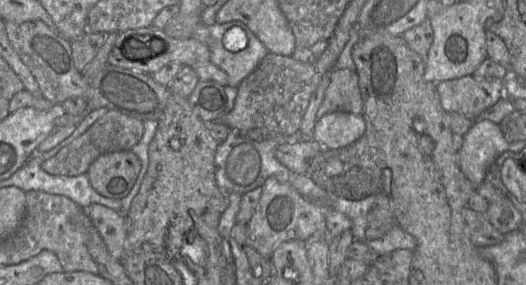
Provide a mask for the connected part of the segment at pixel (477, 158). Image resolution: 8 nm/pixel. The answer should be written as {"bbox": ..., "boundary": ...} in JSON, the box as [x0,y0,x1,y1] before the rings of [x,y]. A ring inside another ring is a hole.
{"bbox":[458,119,508,186],"boundary":[[[489,119],[474,121],[463,136],[458,153],[460,170],[474,186],[479,186],[489,166],[501,153],[507,151],[508,145],[500,124]]]}

